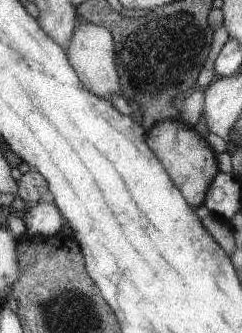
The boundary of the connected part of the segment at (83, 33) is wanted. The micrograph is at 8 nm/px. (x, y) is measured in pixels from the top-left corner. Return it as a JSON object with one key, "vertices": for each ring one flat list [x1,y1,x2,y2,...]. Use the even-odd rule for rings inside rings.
{"vertices":[[86,20,77,21,75,32,66,51,76,74,88,90,99,97,108,97,108,94,118,90,120,82,116,74,117,64,114,64,114,40,112,40,112,34,106,28,102,28,102,25,89,23]]}

